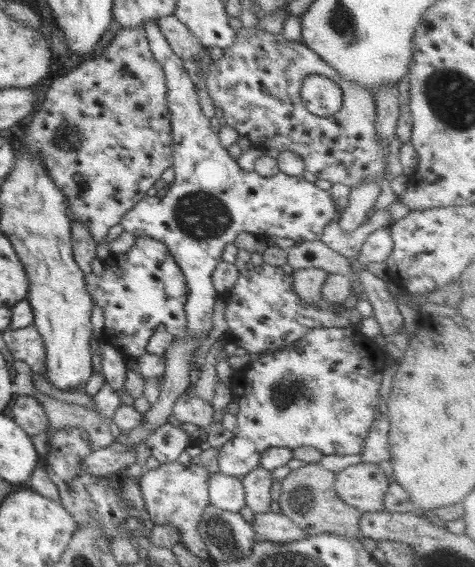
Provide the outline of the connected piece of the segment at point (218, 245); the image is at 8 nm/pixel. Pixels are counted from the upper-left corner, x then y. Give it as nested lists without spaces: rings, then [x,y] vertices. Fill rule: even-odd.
[[[155,18],[146,20],[142,26],[154,59],[161,65],[167,86],[167,106],[170,111],[171,136],[173,137],[173,169],[175,179],[169,185],[166,195],[159,198],[145,198],[128,210],[127,216],[121,220],[125,232],[136,238],[142,235],[155,240],[159,239],[169,249],[171,258],[179,265],[188,286],[188,301],[185,303],[187,317],[187,335],[201,342],[207,338],[213,328],[213,307],[219,293],[213,287],[211,274],[215,266],[222,261],[226,244],[234,244],[237,235],[249,232],[255,235],[293,239],[295,242],[322,240],[322,235],[332,220],[340,219],[343,208],[335,204],[331,193],[323,190],[315,183],[301,177],[285,175],[281,172],[264,177],[255,171],[243,171],[219,141],[218,134],[211,130],[210,120],[203,116],[195,84],[183,68],[183,59],[169,46],[165,35],[161,32]]]

